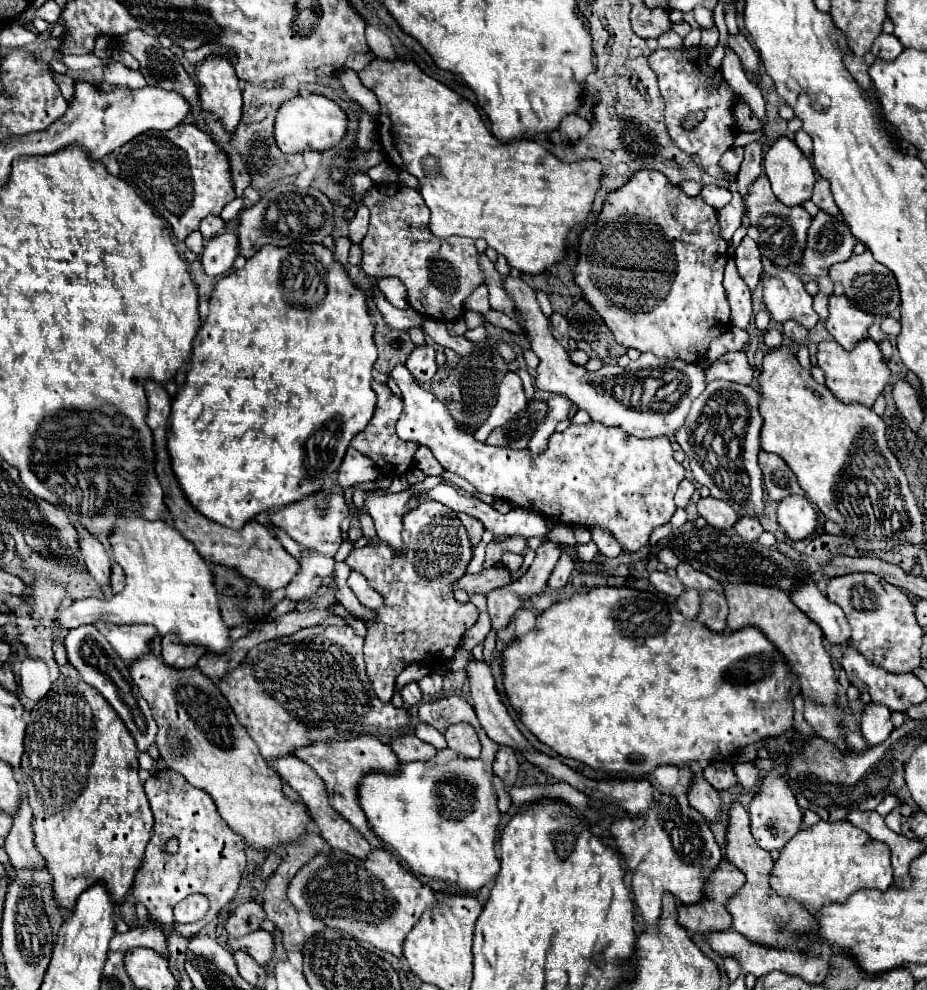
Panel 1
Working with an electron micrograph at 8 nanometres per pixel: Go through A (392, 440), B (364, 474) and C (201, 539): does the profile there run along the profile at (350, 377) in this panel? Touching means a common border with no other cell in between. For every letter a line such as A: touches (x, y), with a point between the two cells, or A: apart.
A: touches (373, 412)
B: touches (342, 460)
C: touches (181, 486)

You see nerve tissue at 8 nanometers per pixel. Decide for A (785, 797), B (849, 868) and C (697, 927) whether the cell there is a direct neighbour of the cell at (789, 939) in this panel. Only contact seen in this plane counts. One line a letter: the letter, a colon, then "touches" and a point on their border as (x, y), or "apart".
A: touches (753, 835)
B: touches (785, 897)
C: touches (737, 891)

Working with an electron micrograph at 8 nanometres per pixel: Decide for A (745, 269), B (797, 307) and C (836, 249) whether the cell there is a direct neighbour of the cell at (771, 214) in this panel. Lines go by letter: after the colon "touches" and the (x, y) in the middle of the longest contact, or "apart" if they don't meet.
A: touches (755, 244)
B: touches (776, 265)
C: touches (805, 243)

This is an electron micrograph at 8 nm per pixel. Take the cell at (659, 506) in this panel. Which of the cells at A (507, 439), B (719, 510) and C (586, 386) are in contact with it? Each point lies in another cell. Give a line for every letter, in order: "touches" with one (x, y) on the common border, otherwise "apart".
A: touches (504, 446)
B: apart
C: touches (627, 431)

